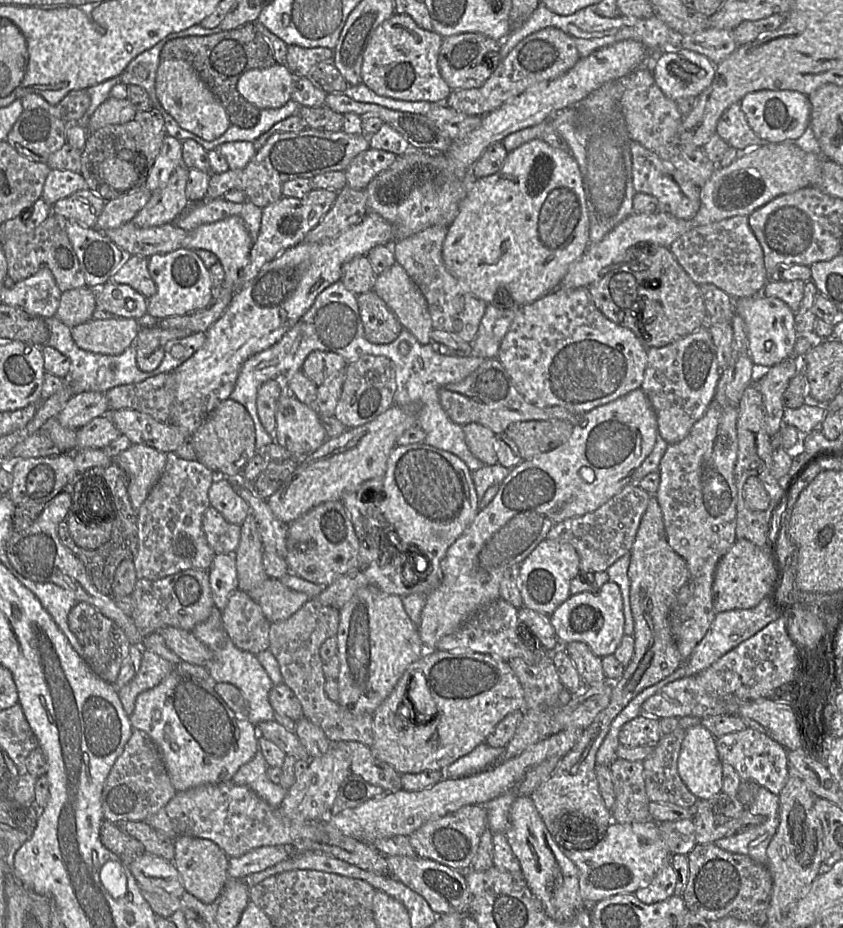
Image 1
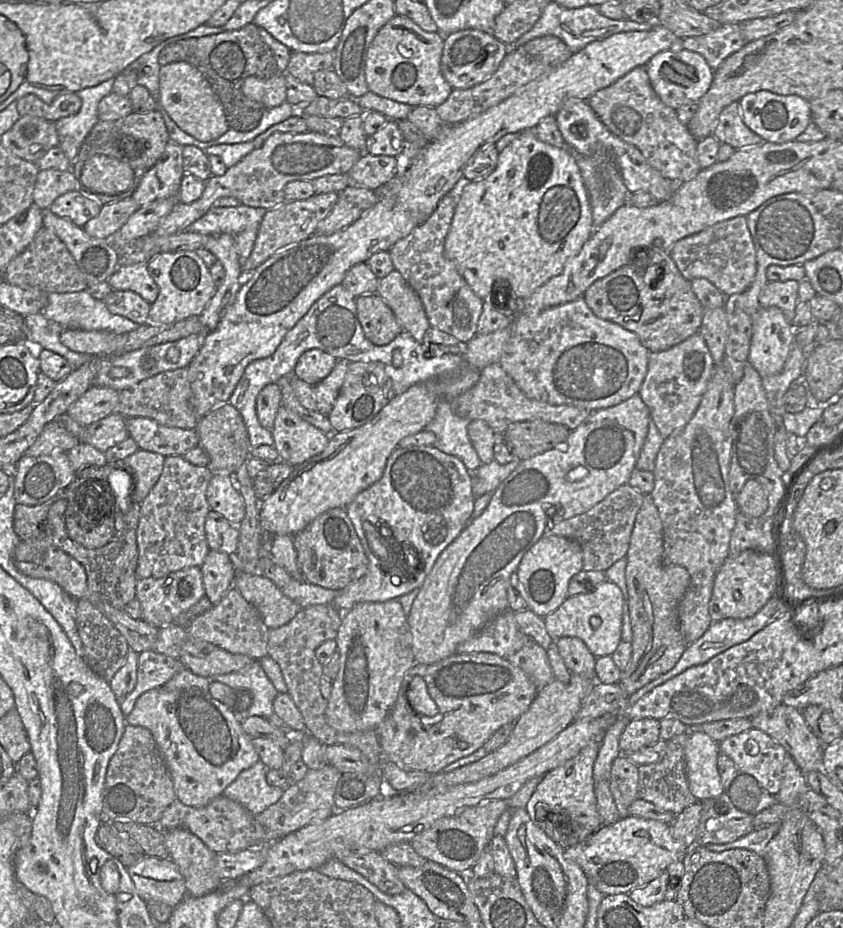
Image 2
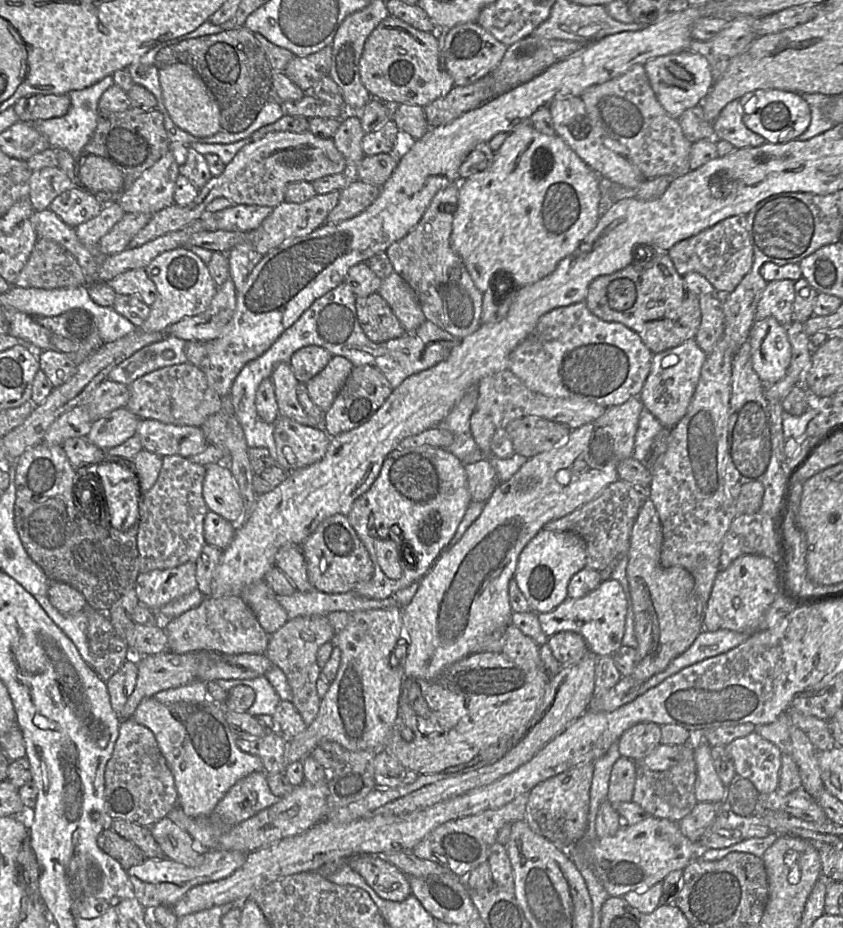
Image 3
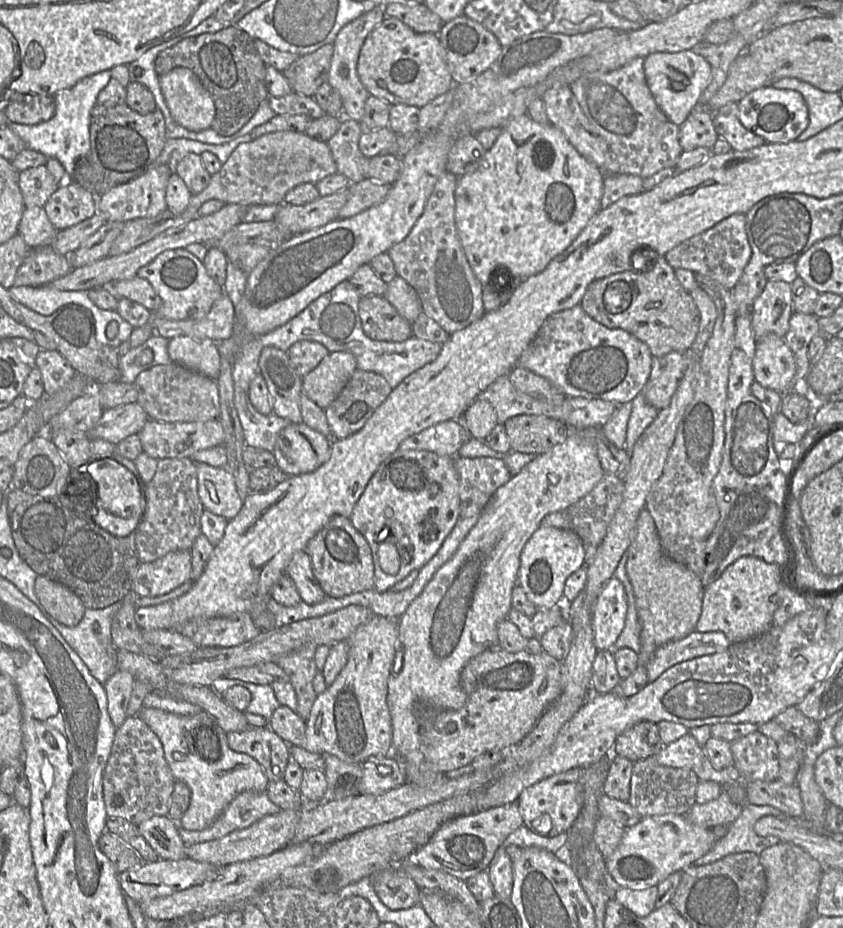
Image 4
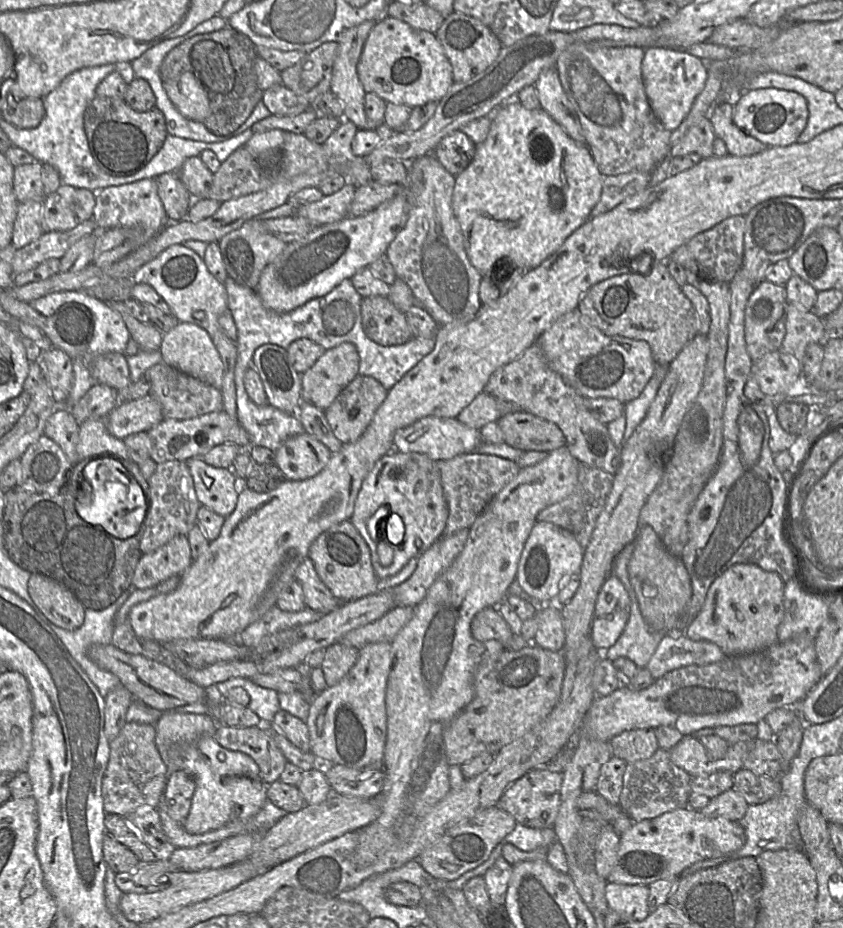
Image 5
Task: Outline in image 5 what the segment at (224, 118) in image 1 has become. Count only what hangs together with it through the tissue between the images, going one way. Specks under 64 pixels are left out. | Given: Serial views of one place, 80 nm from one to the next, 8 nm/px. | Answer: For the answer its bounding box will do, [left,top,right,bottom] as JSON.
[163,72,209,122]

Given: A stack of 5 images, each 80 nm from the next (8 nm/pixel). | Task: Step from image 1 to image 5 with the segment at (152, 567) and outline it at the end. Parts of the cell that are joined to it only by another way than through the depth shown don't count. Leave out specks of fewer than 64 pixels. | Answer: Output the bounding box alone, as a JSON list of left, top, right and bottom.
[140,460,201,554]

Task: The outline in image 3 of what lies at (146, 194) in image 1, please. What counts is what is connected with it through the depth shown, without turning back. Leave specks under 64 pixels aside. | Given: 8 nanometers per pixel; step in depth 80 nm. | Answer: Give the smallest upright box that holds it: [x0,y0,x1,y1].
[75,202,126,245]

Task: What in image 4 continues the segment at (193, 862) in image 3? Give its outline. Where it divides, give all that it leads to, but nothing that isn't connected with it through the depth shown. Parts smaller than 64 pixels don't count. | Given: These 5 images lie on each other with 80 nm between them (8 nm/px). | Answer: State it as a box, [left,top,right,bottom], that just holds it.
[137,815,186,860]

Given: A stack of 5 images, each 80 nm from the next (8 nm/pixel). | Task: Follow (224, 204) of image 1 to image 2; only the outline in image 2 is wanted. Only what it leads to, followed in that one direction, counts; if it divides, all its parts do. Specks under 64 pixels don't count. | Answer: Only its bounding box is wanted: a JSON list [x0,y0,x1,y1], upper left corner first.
[187,205,266,235]

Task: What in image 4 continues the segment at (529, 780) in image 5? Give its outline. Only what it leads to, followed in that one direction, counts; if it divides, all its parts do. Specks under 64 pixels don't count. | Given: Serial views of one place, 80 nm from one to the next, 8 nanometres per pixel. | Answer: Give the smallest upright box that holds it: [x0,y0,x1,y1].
[517,769,583,836]

